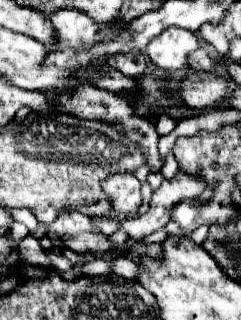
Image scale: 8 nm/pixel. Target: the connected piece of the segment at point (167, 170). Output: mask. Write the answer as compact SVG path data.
M168 154L166 156L166 162L164 162L164 166L162 166L162 176L166 178L166 180L172 180L176 174L178 174L178 162L174 160L174 154Z

